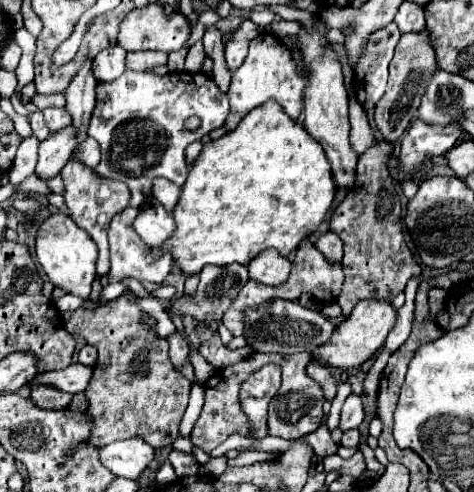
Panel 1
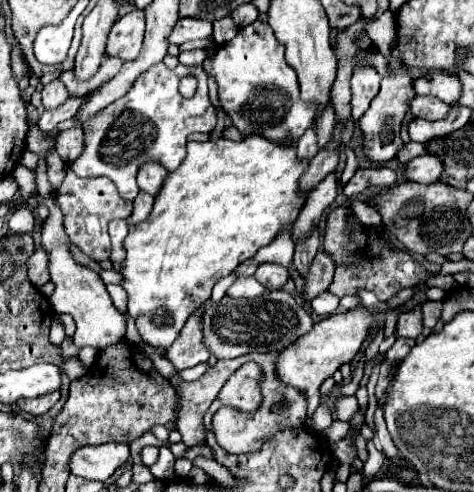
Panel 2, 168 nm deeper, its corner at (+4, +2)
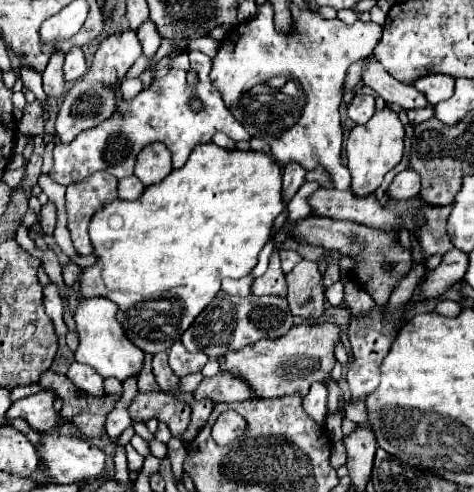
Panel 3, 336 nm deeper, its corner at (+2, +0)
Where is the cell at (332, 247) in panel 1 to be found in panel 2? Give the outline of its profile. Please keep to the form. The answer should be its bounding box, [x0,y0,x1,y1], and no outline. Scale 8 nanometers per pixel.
[301,251,335,301]

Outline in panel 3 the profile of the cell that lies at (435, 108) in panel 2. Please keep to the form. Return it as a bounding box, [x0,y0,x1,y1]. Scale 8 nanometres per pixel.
[363,63,429,111]

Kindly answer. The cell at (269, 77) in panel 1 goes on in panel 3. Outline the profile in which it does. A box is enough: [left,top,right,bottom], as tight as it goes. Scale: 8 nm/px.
[211,3,383,189]

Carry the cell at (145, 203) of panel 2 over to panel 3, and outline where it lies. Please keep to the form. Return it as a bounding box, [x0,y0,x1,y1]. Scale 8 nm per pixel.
[119,177,145,201]

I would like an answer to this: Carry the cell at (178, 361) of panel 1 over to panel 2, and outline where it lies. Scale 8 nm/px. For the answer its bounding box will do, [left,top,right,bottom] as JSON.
[121,135,307,347]

